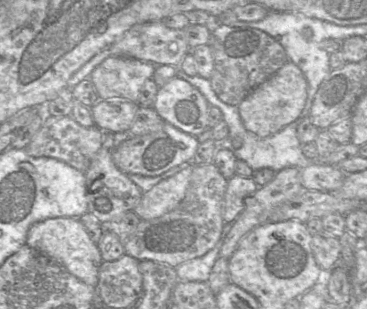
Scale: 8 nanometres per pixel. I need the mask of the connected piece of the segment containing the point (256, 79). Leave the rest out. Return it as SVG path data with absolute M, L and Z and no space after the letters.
M221 24L207 43L214 65L210 77L213 91L226 104L238 106L257 86L273 76L287 61L283 46L266 32L252 27Z

